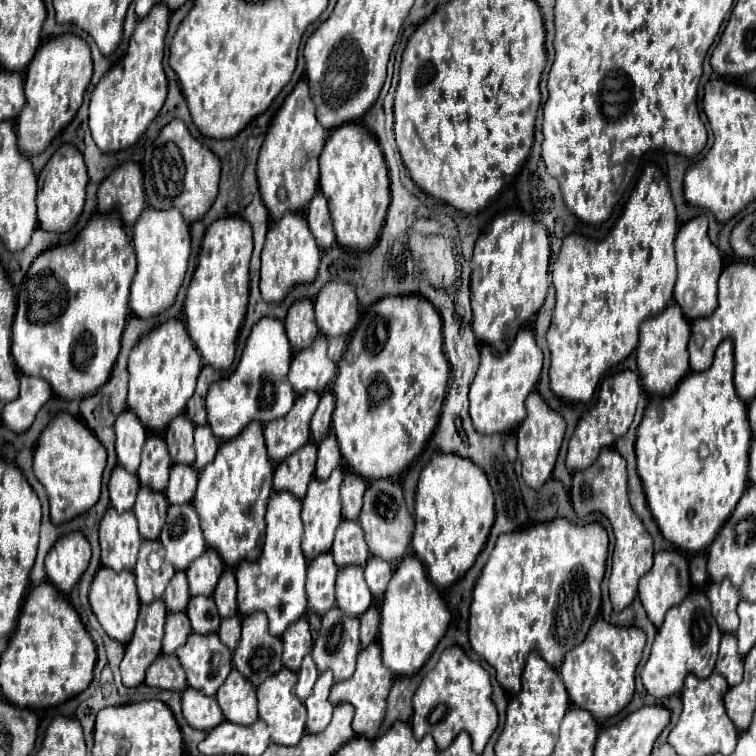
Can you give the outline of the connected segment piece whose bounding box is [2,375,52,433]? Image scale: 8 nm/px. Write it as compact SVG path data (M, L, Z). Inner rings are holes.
M20 375L20 397L2 411L2 423L14 433L24 433L34 423L38 411L50 399L52 391L44 379Z

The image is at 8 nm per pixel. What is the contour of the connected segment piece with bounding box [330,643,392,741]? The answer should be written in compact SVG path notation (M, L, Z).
M372 643L370 647L362 649L358 655L358 665L356 665L356 673L342 681L342 683L334 683L332 691L330 691L330 703L332 705L340 705L340 703L352 703L356 709L354 715L354 733L358 737L366 737L370 741L376 739L376 733L386 717L386 697L388 691L392 687L392 673L388 667L384 667L382 663L382 651L378 647L378 643Z

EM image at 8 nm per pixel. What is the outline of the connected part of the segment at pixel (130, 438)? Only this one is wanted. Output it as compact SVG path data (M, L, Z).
M124 411L122 415L118 415L118 419L114 423L114 431L116 431L118 463L126 471L136 473L136 469L140 465L140 451L148 437L146 427L138 421L138 417L132 411Z

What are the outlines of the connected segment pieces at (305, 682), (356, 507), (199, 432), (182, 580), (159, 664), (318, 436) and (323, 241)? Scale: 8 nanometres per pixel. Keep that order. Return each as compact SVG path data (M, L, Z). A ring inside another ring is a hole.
M306 655L304 661L302 661L302 667L300 667L300 671L298 671L298 685L296 685L296 695L298 695L302 701L312 693L312 687L314 687L314 683L316 683L316 679L318 679L316 665L314 665L312 657Z
M346 473L342 487L340 487L340 501L342 501L342 517L356 521L362 509L362 497L366 491L366 479L354 473Z
M208 425L196 427L194 441L196 441L196 461L194 461L194 467L198 471L202 471L208 463L214 461L214 455L218 451L218 443L220 441L214 437L214 433L210 431Z
M176 571L170 585L166 587L164 603L166 603L168 611L176 613L176 611L184 611L188 607L188 601L190 601L190 591L188 591L188 583L186 583L186 573Z
M158 655L158 659L148 667L146 671L146 685L158 687L158 689L172 689L172 691L184 691L188 687L184 669L176 655Z
M324 391L318 403L318 409L312 417L312 441L320 443L330 433L330 421L334 411L334 395L332 391Z
M316 193L314 199L308 205L306 211L306 223L316 239L316 243L322 249L330 249L336 243L336 235L334 235L334 227L332 227L332 219L328 213L328 205L322 193Z

